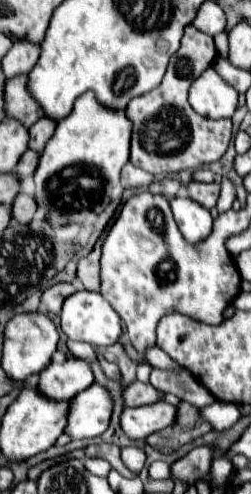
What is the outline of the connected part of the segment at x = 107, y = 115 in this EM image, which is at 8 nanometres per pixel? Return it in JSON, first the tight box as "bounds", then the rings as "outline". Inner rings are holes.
{"bounds":[35,92,131,206],"outline":[[[85,92],[83,96],[79,96],[71,116],[63,118],[57,124],[55,136],[51,138],[51,144],[47,144],[47,152],[43,152],[39,158],[39,166],[35,172],[35,198],[39,206],[43,206],[45,200],[49,202],[49,194],[45,190],[47,180],[73,164],[89,164],[89,166],[93,164],[95,168],[101,168],[105,188],[111,190],[115,184],[113,178],[119,178],[121,168],[129,162],[129,144],[131,144],[131,120],[127,120],[125,110],[103,108],[95,100],[93,92]]]}

